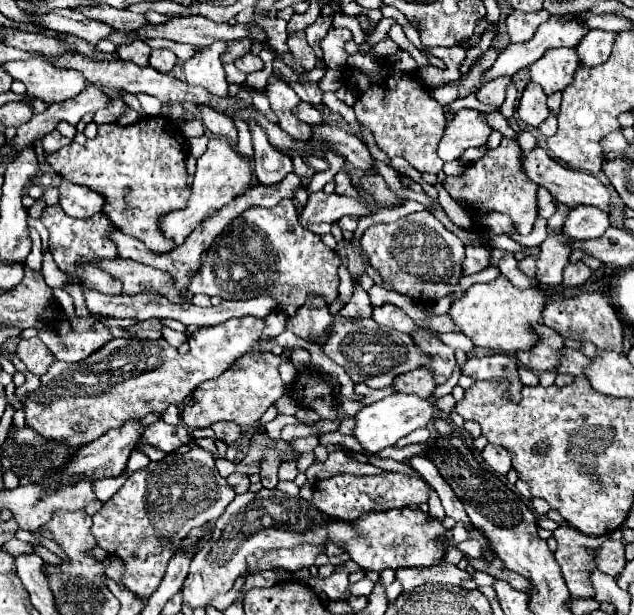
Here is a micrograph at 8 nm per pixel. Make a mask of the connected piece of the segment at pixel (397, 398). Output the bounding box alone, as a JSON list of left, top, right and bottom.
[351,394,435,454]

